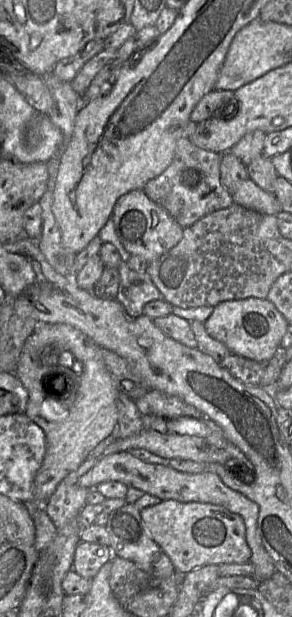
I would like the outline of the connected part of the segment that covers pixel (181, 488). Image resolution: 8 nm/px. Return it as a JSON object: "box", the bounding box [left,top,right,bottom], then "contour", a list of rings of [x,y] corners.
{"box":[77,451,275,581],"contour":[[[129,451],[104,454],[96,464],[84,475],[77,484],[80,487],[94,489],[97,485],[107,481],[119,481],[128,487],[142,490],[146,494],[158,497],[161,500],[176,500],[179,502],[202,502],[221,505],[230,512],[243,518],[246,529],[246,542],[251,550],[249,563],[254,567],[253,577],[258,581],[269,579],[275,571],[273,561],[262,545],[257,531],[259,506],[246,496],[227,487],[219,476],[212,470],[207,469],[198,474],[180,472],[169,465],[153,464],[145,462]]]}

